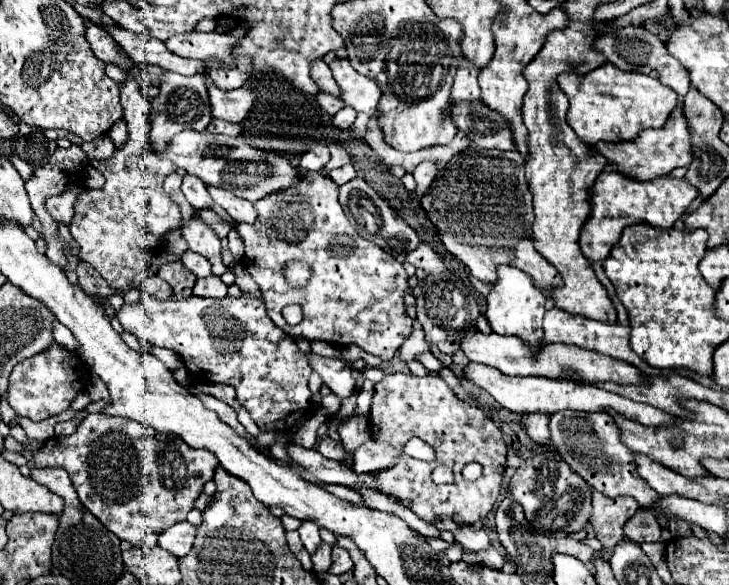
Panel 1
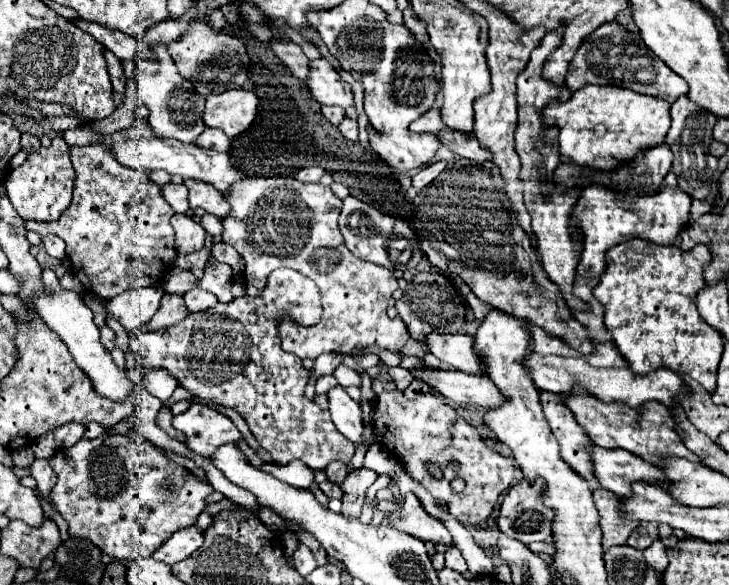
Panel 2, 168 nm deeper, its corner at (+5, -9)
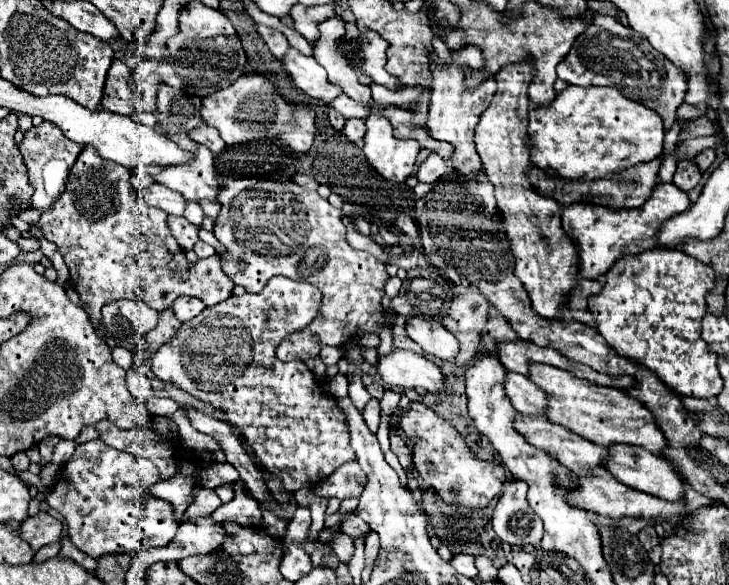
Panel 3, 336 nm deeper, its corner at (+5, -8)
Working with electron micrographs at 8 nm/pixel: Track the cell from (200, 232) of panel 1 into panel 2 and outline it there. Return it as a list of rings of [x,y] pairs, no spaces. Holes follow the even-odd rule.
[[[174,214],[170,222],[176,232],[176,250],[178,252],[196,252],[196,250],[204,248],[206,232],[196,220],[192,220],[188,214]]]

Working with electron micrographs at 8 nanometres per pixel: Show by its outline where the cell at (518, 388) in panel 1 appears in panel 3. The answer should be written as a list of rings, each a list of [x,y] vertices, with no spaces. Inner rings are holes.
[[[392,349],[388,355],[378,355],[376,369],[382,381],[392,387],[402,389],[424,387],[430,393],[444,391],[448,387],[440,367],[412,351]]]

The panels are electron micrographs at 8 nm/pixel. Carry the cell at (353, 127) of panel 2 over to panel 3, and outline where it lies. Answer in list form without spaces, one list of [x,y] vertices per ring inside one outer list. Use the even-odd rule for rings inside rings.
[[[348,119],[346,121],[346,127],[344,127],[344,135],[356,143],[358,139],[362,139],[366,133],[366,125],[364,125],[364,119]]]

